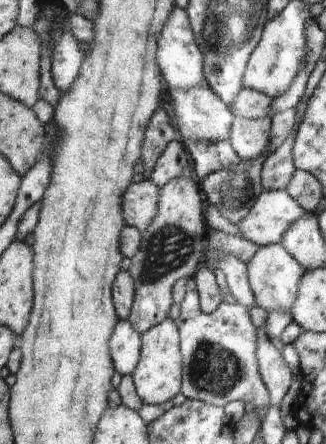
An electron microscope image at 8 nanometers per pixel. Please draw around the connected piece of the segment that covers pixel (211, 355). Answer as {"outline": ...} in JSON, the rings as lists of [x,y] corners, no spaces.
{"outline":[[[190,277],[186,281],[186,293],[175,324],[179,328],[180,350],[183,356],[183,396],[221,408],[227,403],[251,402],[267,412],[271,405],[268,390],[259,376],[255,358],[257,328],[251,324],[247,308],[238,303],[221,301],[215,312],[204,313],[199,300],[197,281]]]}

